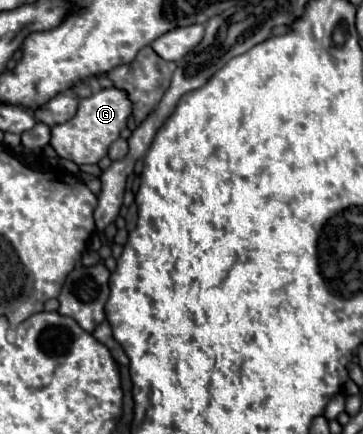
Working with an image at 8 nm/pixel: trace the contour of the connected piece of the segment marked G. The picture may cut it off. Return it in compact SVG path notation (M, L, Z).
M107 87L95 91L93 95L79 101L77 115L71 121L51 129L51 145L59 157L71 159L77 165L97 163L101 157L107 155L109 145L115 139L119 139L119 133L127 127L129 115L131 115L131 101L123 89Z

